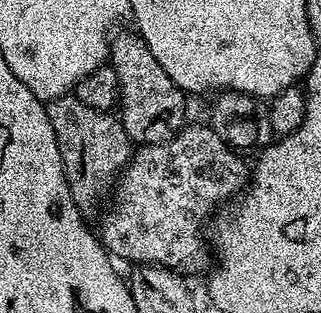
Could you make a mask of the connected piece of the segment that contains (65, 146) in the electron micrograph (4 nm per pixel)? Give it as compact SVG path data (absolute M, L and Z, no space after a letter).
M75 93L63 94L60 98L53 98L47 103L50 124L54 128L54 140L58 140L58 152L62 156L62 168L68 181L68 187L72 193L74 204L82 212L89 212L100 201L114 190L114 185L120 177L120 171L128 164L134 149L133 143L124 131L124 126L120 123L119 117L115 113L98 108L90 108L90 104L82 104Z

